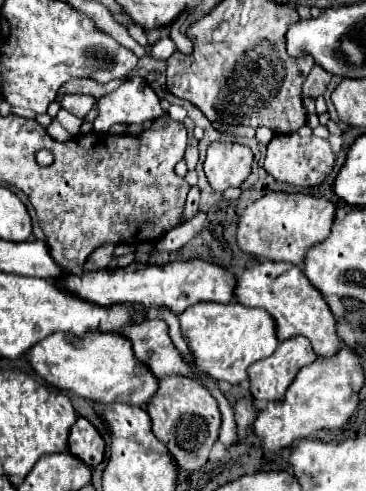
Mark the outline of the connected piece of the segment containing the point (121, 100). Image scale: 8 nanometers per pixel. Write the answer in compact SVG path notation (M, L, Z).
M138 74L130 76L118 90L98 100L100 114L94 120L96 132L108 132L112 124L144 124L164 114L160 98Z

